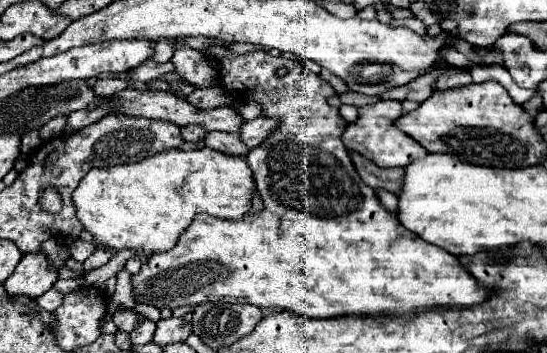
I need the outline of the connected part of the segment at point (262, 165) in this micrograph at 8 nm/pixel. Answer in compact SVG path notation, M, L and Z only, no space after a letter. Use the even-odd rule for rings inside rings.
M224 45L200 53L220 61L220 81L234 99L238 95L242 101L256 101L262 105L264 115L280 119L276 133L246 157L264 209L236 221L216 219L206 213L196 215L170 251L150 255L140 271L132 275L136 303L154 305L158 309L176 309L182 305L194 307L221 300L282 311L288 309L300 315L326 319L342 313L378 315L414 313L416 309L426 307L474 307L488 297L486 289L478 289L474 277L470 277L454 255L414 237L414 233L402 227L396 215L382 209L380 199L374 197L374 189L360 179L348 149L342 145L340 135L344 133L346 121L340 117L338 107L332 107L328 102L334 91L322 77L308 73L302 63L272 57L266 51L228 55L228 45ZM280 67L288 71L284 77L278 77Z

